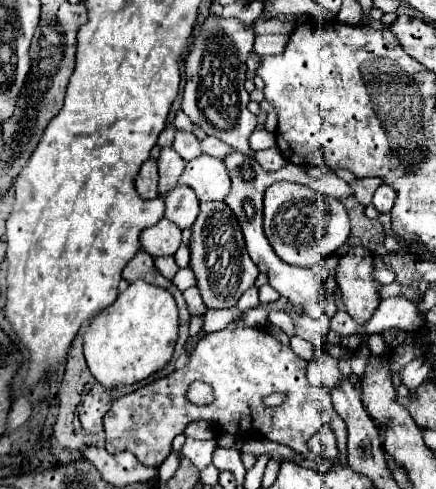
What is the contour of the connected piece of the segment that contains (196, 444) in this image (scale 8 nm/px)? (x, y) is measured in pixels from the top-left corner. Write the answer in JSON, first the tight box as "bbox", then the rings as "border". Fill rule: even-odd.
{"bbox":[183,439,217,469],"border":[[[187,439],[183,445],[183,457],[191,459],[197,469],[205,469],[211,463],[211,455],[213,455],[215,447],[217,447],[215,439],[209,439],[209,441]]]}

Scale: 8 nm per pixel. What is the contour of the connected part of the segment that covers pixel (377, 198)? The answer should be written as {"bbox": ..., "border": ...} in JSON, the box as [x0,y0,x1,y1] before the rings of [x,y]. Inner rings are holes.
{"bbox":[373,185,395,213],"border":[[[381,185],[375,195],[373,195],[373,205],[379,213],[389,213],[393,209],[393,203],[395,203],[395,189],[391,189],[389,185]]]}

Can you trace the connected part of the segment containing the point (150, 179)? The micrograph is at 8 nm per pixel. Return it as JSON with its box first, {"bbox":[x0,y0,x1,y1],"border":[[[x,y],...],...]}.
{"bbox":[135,159,159,199],"border":[[[147,159],[135,179],[135,189],[139,193],[141,199],[155,199],[159,197],[157,193],[157,181],[159,181],[159,175],[157,175],[157,161],[155,159]]]}

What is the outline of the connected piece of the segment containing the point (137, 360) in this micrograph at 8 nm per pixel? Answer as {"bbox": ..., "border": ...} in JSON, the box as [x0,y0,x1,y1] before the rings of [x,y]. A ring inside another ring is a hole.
{"bbox":[83,281,179,389],"border":[[[135,281],[83,331],[83,349],[93,377],[107,389],[133,385],[167,367],[179,337],[177,305],[165,289]]]}

